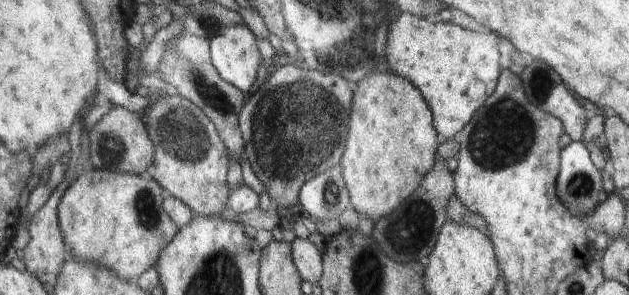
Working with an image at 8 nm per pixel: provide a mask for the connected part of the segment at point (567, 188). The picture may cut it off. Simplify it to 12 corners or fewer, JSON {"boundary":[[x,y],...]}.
{"boundary":[[582,141],[560,163],[560,201],[571,215],[594,215],[600,173]]}

